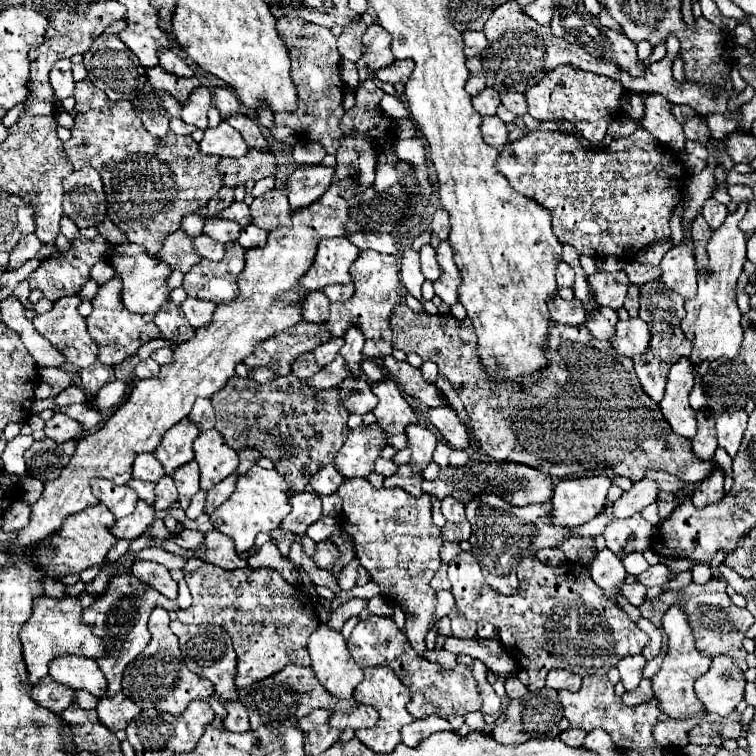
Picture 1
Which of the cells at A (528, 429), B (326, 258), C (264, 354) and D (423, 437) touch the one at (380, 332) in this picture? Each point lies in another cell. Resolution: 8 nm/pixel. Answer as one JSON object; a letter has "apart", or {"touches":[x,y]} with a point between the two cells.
{"A":{"touches":[390,324]},"B":{"touches":[351,266]},"C":{"touches":[328,330]},"D":"apart"}

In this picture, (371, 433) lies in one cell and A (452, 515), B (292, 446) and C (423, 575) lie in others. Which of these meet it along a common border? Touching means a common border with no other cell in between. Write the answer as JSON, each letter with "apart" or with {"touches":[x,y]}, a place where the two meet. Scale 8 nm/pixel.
{"A":"apart","B":{"touches":[340,447]},"C":{"touches":[356,477]}}

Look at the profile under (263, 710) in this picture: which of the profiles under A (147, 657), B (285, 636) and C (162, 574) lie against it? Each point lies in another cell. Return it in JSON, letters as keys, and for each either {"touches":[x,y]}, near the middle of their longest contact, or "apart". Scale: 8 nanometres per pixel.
{"A":"apart","B":{"touches":[275,673]},"C":"apart"}

